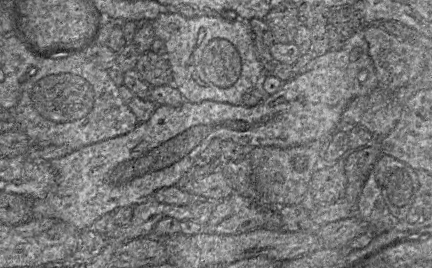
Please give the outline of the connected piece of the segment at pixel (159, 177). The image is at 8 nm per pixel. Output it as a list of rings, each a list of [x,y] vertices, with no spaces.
[[[363,28],[356,31],[351,37],[347,38],[346,43],[340,50],[328,50],[325,54],[315,55],[312,61],[307,66],[307,71],[297,76],[293,76],[287,82],[284,82],[280,89],[275,93],[268,95],[262,102],[255,106],[232,105],[229,103],[216,102],[205,100],[200,103],[191,103],[185,101],[178,107],[169,105],[157,105],[151,117],[142,123],[138,123],[130,132],[114,138],[106,139],[91,145],[84,146],[74,150],[71,153],[50,161],[56,175],[56,183],[53,188],[47,193],[44,198],[31,201],[33,218],[55,218],[61,220],[71,226],[74,226],[79,231],[90,229],[92,224],[101,216],[111,213],[117,208],[126,206],[135,206],[140,201],[144,201],[151,197],[156,191],[177,185],[183,175],[191,168],[194,160],[200,152],[202,152],[213,139],[221,141],[231,140],[245,148],[273,146],[282,149],[296,147],[308,144],[315,140],[329,140],[332,134],[340,128],[341,115],[347,104],[355,97],[367,95],[379,86],[375,66],[371,56],[369,55],[369,45],[364,37]]]

